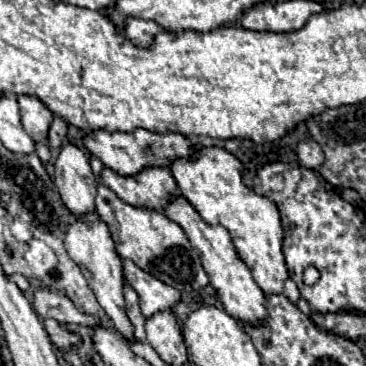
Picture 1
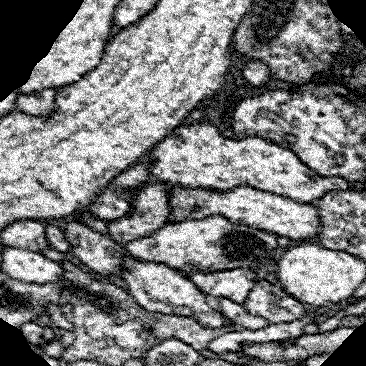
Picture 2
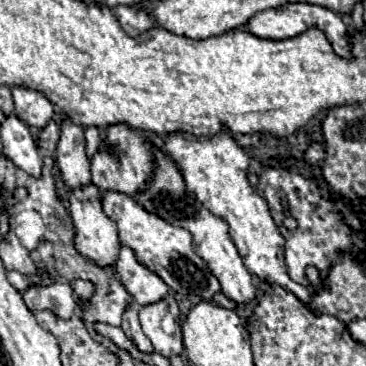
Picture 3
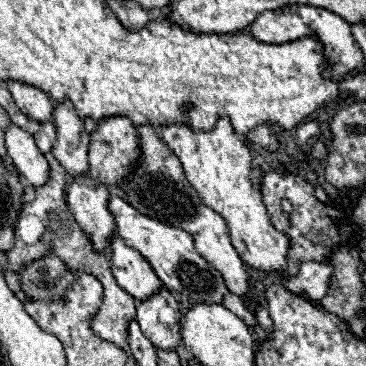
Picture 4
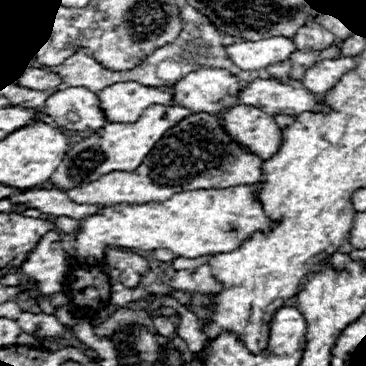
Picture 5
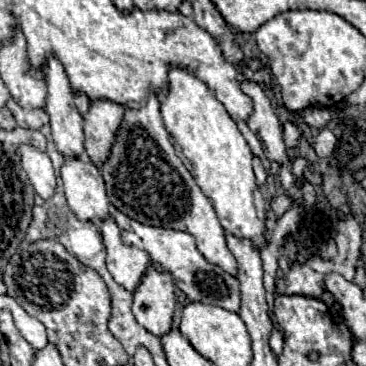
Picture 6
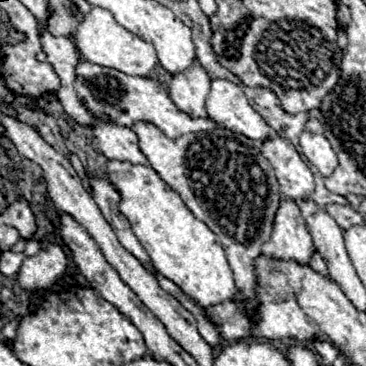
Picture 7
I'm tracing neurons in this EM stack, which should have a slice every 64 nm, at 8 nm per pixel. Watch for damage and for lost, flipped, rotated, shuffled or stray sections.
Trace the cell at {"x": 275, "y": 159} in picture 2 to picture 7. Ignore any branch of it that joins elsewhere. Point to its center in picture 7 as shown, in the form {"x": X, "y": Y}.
{"x": 183, "y": 249}

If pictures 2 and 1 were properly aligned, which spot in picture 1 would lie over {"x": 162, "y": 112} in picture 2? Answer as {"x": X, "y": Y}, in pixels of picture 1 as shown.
{"x": 217, "y": 117}

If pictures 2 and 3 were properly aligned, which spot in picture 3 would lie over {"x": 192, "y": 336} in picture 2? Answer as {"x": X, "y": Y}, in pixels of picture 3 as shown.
{"x": 83, "y": 299}

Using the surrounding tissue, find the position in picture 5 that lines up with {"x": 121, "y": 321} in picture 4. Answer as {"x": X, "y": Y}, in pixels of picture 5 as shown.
{"x": 80, "y": 72}

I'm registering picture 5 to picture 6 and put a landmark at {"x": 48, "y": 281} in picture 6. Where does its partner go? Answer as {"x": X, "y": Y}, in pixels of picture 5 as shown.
{"x": 145, "y": 21}

